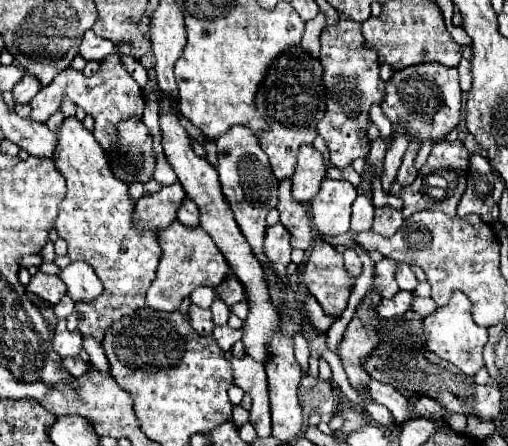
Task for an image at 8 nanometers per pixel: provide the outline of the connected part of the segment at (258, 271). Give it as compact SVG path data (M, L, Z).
M163 95L161 97L161 105L159 105L159 127L161 127L161 135L163 135L163 153L169 161L169 165L173 167L173 171L177 173L179 183L183 185L185 193L189 199L193 199L201 211L201 227L213 237L213 241L217 243L219 251L223 253L223 257L227 259L227 263L231 265L231 269L235 271L237 279L245 285L247 291L247 303L249 303L249 317L243 325L245 337L243 337L243 345L245 345L245 353L249 357L253 357L259 363L267 363L267 343L271 341L271 337L277 333L277 325L279 325L279 313L273 307L273 303L269 301L267 295L267 283L265 283L265 273L261 263L255 259L253 251L249 249L249 243L245 241L245 237L241 235L233 211L229 209L229 203L225 201L225 195L221 193L221 183L219 183L219 175L217 169L213 169L203 157L193 153L191 147L191 139L187 135L187 131L181 127L179 123L179 115L177 115L177 101L173 101L173 97Z

